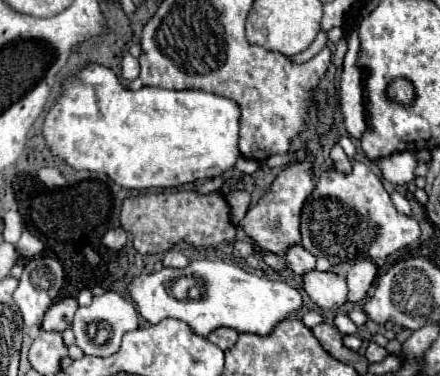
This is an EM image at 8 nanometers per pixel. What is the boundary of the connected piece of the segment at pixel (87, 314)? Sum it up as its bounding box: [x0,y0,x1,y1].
[73,291,139,357]

